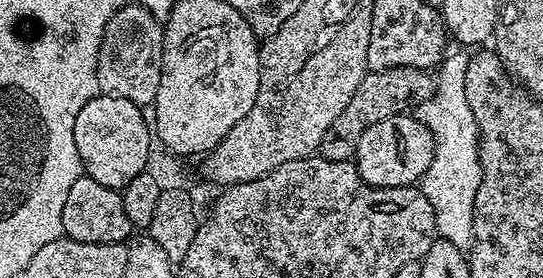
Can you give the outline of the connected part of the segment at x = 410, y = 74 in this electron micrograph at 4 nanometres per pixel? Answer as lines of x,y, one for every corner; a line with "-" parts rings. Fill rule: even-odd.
423,68
366,71
363,82
359,82
355,94
351,94
351,102
343,106
339,118
335,118
335,122
331,122
330,128
327,129
327,134
323,134
323,142
319,142
317,152
331,162
353,160
357,155
359,138
363,138
363,130
367,130
367,126
375,126
375,122
390,120
392,116
412,113
421,103
431,98
434,89
434,77

